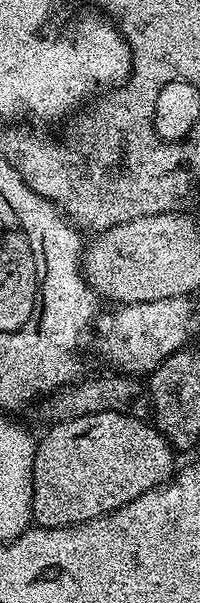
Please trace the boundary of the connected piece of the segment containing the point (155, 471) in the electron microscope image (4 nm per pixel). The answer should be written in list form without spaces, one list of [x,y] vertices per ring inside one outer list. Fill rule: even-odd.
[[[106,412],[73,418],[60,424],[52,423],[48,428],[51,429],[43,437],[38,437],[33,462],[31,519],[40,528],[68,528],[103,516],[114,508],[133,502],[133,498],[166,484],[176,467],[176,453],[171,444],[154,423],[147,420]]]

